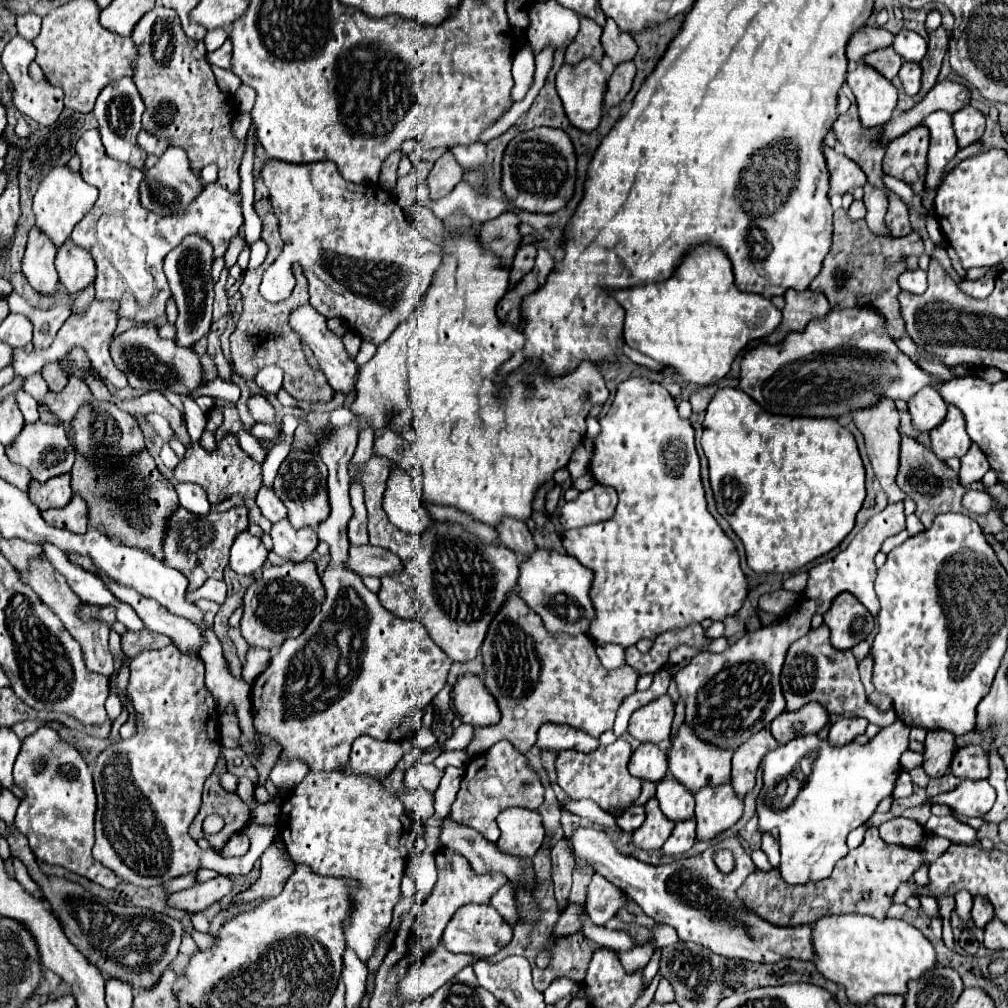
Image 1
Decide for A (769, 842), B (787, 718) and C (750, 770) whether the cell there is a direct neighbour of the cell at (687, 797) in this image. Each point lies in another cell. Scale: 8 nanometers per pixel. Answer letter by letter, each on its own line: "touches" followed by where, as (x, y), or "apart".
A: apart
B: apart
C: apart

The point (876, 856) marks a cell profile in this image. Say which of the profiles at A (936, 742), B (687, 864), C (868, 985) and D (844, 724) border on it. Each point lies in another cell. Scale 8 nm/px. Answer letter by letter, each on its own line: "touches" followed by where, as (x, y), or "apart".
A: apart
B: touches (759, 916)
C: touches (849, 913)
D: apart

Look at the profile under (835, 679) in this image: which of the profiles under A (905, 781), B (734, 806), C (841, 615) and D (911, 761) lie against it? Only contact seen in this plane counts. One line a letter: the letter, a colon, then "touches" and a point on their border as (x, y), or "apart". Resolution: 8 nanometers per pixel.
A: apart
B: apart
C: touches (830, 639)
D: apart

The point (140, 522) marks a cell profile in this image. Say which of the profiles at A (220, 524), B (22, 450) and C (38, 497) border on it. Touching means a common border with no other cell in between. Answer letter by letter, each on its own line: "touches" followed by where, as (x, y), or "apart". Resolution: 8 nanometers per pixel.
A: touches (164, 531)
B: touches (73, 463)
C: touches (70, 483)

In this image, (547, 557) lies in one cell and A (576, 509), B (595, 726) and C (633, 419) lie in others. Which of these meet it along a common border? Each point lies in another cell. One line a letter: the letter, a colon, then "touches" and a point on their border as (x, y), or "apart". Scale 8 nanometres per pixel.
A: apart
B: touches (542, 621)
C: touches (591, 586)

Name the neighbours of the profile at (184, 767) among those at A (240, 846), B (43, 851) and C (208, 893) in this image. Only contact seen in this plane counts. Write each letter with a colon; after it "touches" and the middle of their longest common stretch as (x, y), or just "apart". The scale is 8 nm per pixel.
A: touches (238, 855)
B: touches (94, 831)
C: touches (226, 875)

